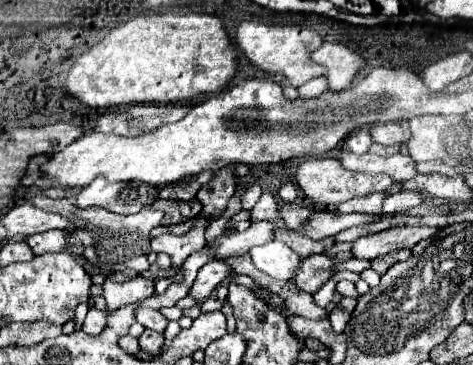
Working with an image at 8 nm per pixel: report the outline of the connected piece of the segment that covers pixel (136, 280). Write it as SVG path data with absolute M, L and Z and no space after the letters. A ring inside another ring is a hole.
M141 275L133 277L131 281L125 281L125 283L115 283L111 279L105 279L105 283L103 283L103 297L107 301L107 311L115 311L123 305L139 303L139 301L151 297L153 291L155 291L155 283Z

